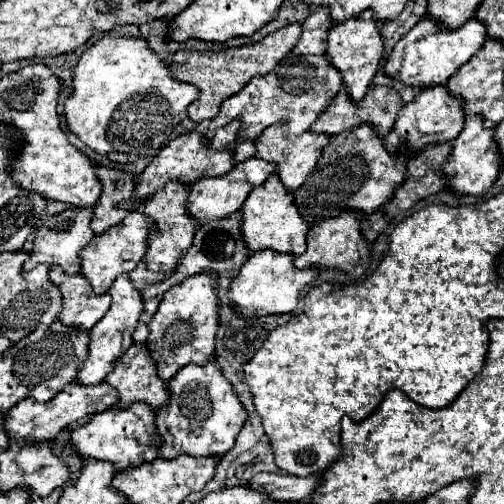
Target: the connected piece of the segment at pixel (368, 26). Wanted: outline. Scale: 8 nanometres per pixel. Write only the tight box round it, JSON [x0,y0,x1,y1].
[326,11,384,101]

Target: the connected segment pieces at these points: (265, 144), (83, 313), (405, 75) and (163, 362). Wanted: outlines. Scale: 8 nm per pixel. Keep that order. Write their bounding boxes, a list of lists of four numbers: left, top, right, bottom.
[[254,125,330,191],[48,267,110,331],[384,19,486,89],[148,273,218,381]]

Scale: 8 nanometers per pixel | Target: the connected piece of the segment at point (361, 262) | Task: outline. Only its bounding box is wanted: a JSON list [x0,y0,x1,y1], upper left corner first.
[294,211,370,281]

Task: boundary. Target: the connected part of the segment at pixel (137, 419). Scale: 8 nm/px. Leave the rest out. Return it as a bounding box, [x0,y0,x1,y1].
[68,403,160,471]

